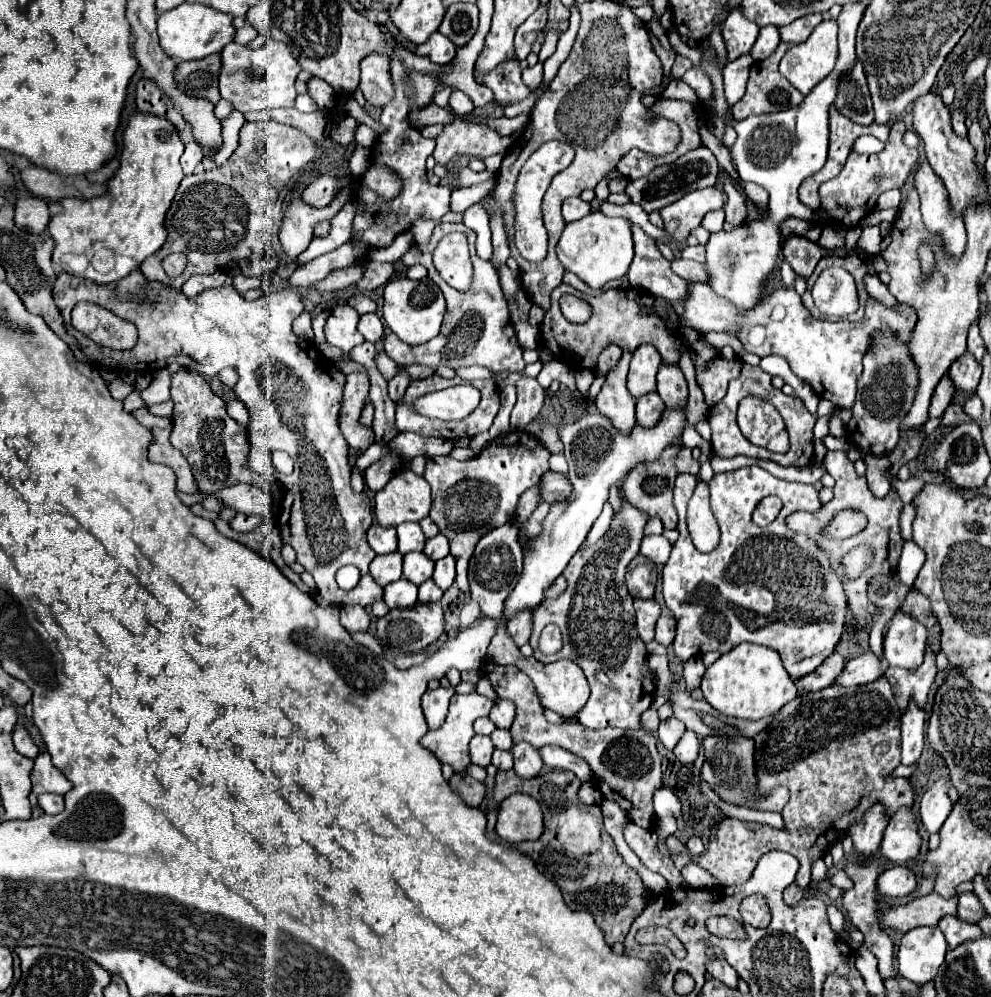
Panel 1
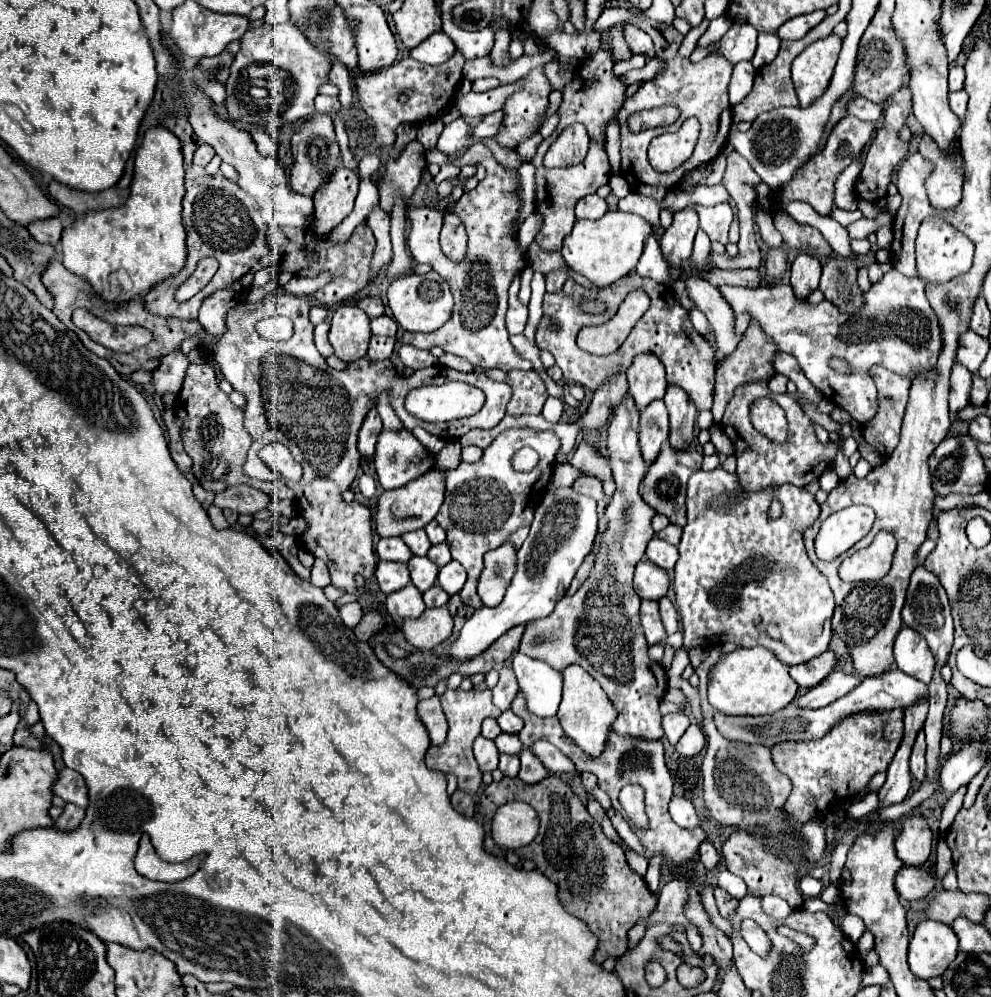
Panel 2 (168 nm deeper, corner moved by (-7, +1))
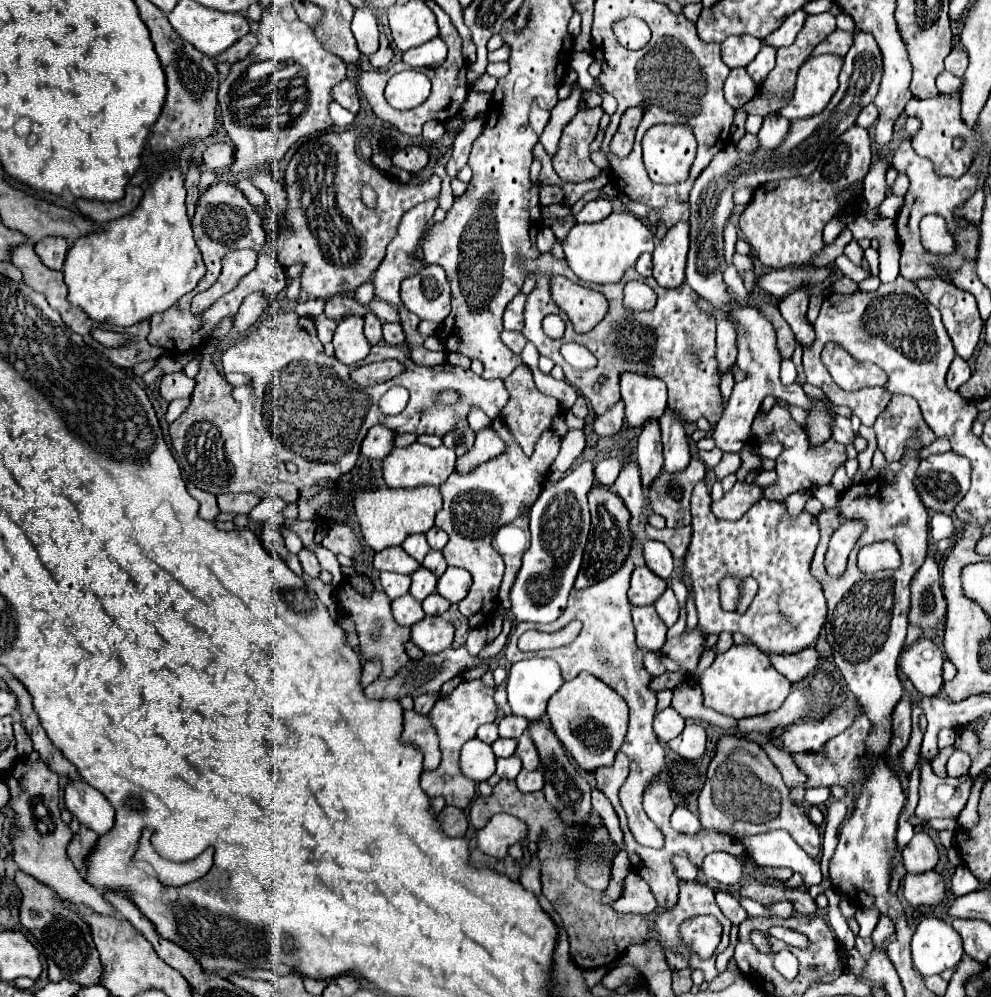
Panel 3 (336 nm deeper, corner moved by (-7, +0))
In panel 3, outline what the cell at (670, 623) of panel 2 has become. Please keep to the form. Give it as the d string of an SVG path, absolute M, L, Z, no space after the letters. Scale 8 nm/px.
M668 587L668 589L654 601L654 607L656 607L660 619L662 619L668 627L672 627L672 625L676 623L676 619L678 619L678 601L676 601L676 597L674 597L672 587Z

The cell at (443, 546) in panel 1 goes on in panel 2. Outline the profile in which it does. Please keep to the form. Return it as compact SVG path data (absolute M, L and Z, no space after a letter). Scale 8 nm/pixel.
M442 542L442 544L434 544L434 546L428 550L428 558L430 558L434 564L438 564L438 566L444 566L444 564L448 564L448 562L452 560L448 542Z

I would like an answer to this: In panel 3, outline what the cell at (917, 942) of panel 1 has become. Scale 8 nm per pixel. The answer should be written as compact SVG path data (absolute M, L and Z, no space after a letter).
M938 917L920 921L912 937L912 961L922 975L938 975L946 969L954 969L962 955L962 939L952 925Z

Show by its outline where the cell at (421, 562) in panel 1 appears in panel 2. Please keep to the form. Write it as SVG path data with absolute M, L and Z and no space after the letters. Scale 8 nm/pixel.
M412 556L408 560L408 570L410 570L412 584L420 592L426 592L430 586L434 586L438 576L438 566L428 556Z

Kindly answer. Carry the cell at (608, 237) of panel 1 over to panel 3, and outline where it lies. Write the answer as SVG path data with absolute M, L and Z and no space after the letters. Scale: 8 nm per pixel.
M628 211L612 213L606 219L592 225L594 227L576 223L570 229L570 233L562 239L564 259L568 267L576 273L576 277L580 277L582 281L618 283L624 271L632 267L642 253L654 251L654 233L648 229L648 225L642 219L630 215Z

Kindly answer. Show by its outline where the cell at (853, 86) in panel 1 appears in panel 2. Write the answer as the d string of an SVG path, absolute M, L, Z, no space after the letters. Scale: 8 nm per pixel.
M856 96L856 98L852 98L852 100L848 102L848 114L856 116L856 118L860 118L860 120L876 122L876 120L880 120L880 116L882 116L882 108L880 108L878 104L874 104L874 102L870 102L868 98Z

